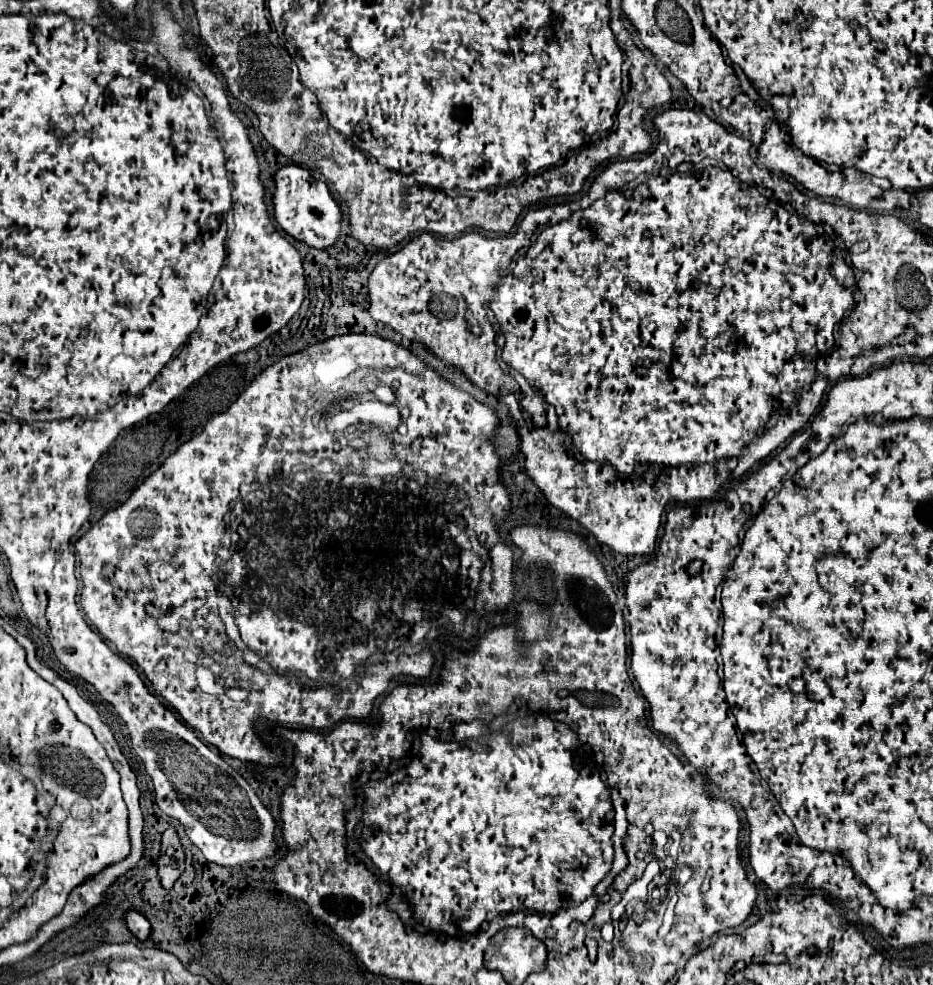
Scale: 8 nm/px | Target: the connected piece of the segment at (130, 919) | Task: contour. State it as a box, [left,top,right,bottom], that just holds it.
[124,910,150,940]

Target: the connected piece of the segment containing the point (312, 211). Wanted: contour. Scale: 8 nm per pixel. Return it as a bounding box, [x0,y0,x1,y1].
[274,164,342,248]

